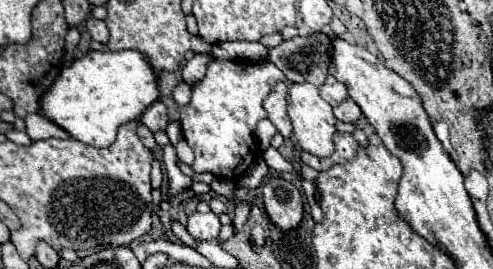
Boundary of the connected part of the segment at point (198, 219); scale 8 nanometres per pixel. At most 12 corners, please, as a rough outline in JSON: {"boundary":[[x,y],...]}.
{"boundary":[[193,212],[187,232],[197,240],[219,236],[221,222],[213,212]]}

